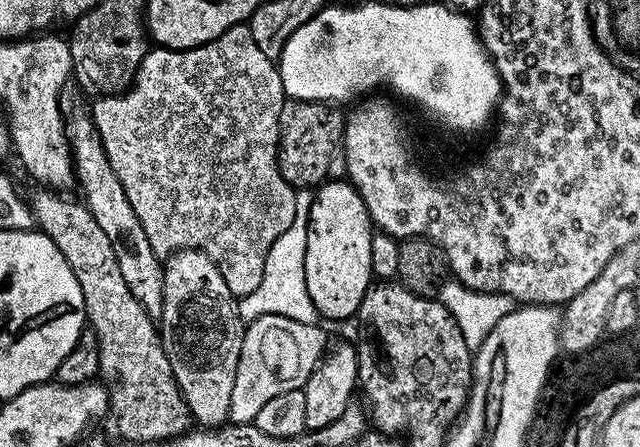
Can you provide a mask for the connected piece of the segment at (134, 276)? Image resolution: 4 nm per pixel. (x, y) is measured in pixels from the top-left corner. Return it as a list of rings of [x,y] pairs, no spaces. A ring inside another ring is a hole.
[[[90,112],[75,113],[66,118],[67,138],[71,144],[71,164],[75,167],[75,179],[78,192],[85,202],[87,210],[97,219],[101,231],[109,238],[113,247],[113,255],[117,255],[117,268],[125,279],[125,287],[133,294],[133,299],[145,307],[145,311],[153,319],[161,315],[161,307],[165,303],[165,283],[163,282],[164,262],[153,251],[149,239],[145,235],[145,227],[141,227],[141,219],[133,212],[129,198],[125,195],[125,187],[121,187],[121,179],[109,167],[109,159],[103,150],[101,139],[97,135],[97,127]]]

